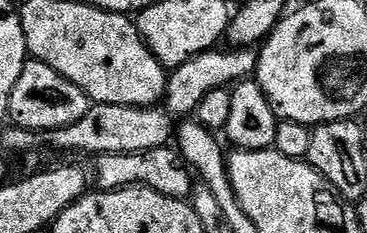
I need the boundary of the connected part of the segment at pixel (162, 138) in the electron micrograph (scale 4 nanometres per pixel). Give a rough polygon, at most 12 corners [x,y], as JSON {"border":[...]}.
{"border":[[216,48],[170,71],[158,105],[101,103],[46,131],[55,150],[140,154],[172,141],[171,114],[255,73],[251,48]]}

